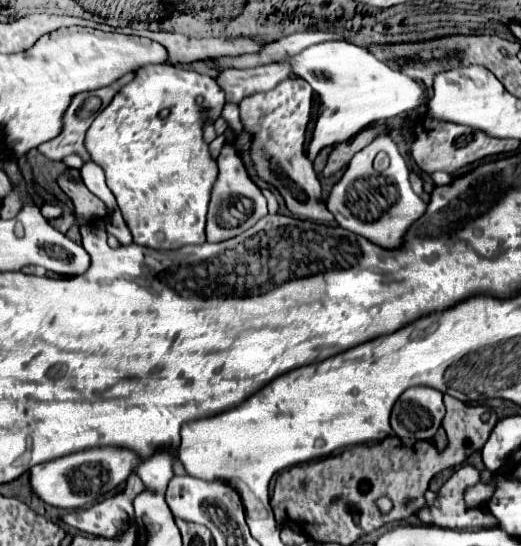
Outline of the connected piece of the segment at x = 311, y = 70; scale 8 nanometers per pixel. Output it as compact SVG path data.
M330 40L306 48L302 54L286 58L292 64L294 74L304 78L320 96L318 122L308 148L308 158L314 160L324 146L334 146L358 134L364 126L390 120L402 112L424 106L424 90L418 82L392 70L386 62L374 58L368 50L344 42Z

